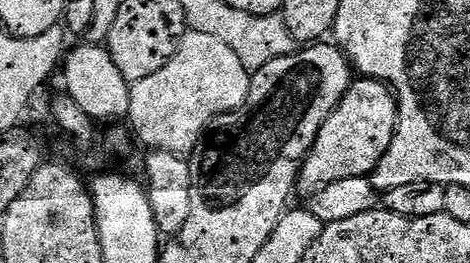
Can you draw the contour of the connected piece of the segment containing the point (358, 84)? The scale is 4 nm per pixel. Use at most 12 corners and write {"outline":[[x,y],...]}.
{"outline":[[355,79],[302,161],[297,191],[370,176],[397,125],[379,80]]}

